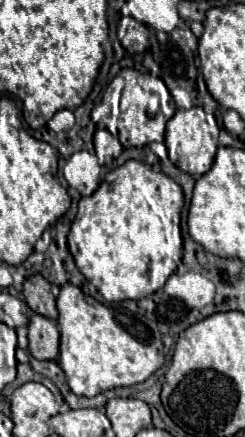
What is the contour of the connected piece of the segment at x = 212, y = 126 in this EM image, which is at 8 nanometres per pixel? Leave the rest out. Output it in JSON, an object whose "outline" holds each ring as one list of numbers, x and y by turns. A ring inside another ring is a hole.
{"outline":[[200,106,190,110,178,110,166,124,166,148,170,160,192,176,202,176,212,168,214,156,218,150,220,127,213,114,204,112]]}

